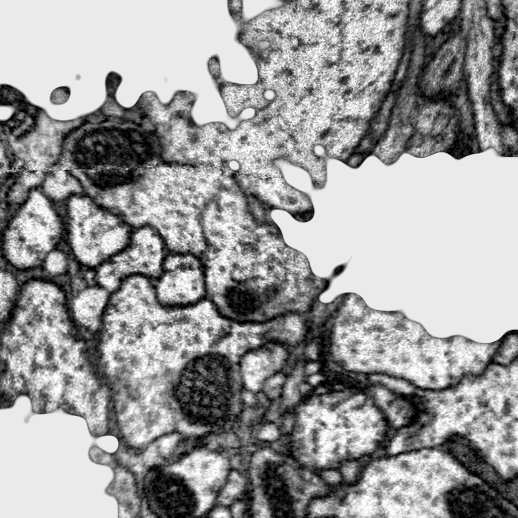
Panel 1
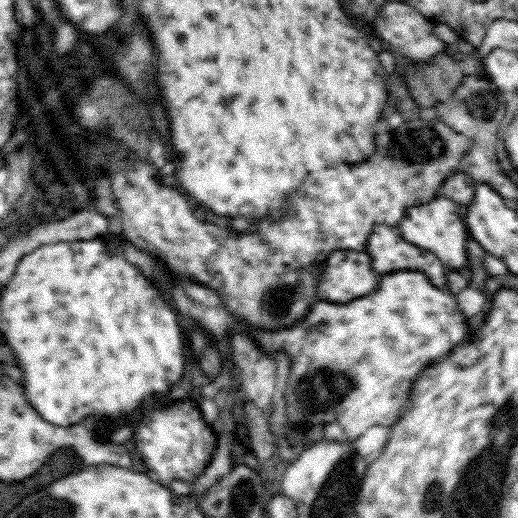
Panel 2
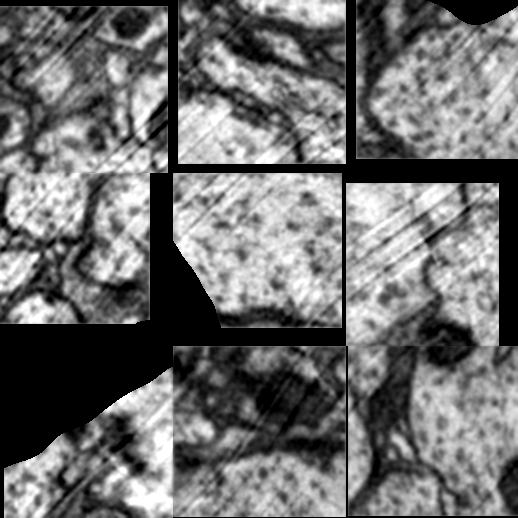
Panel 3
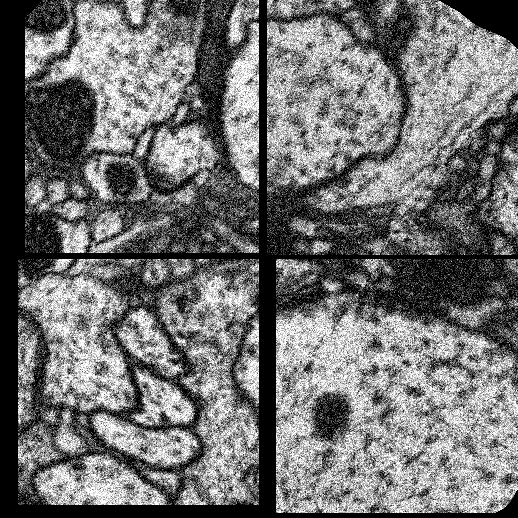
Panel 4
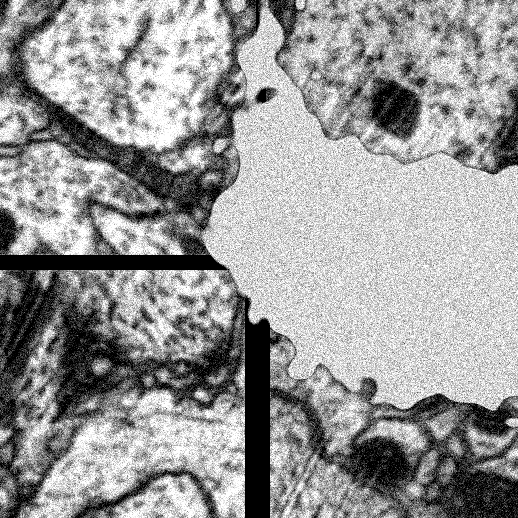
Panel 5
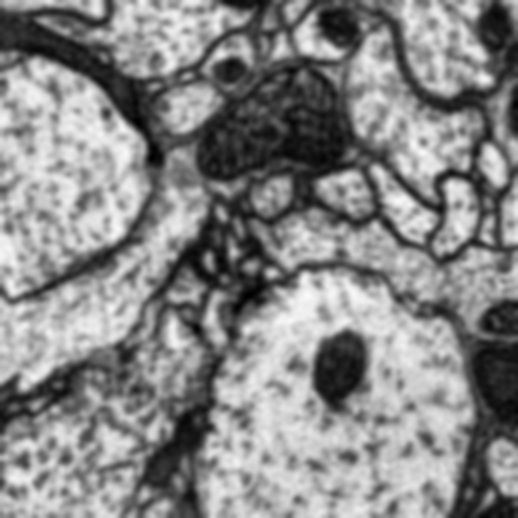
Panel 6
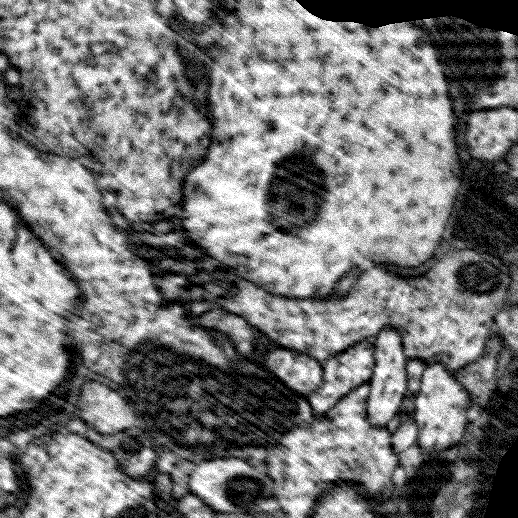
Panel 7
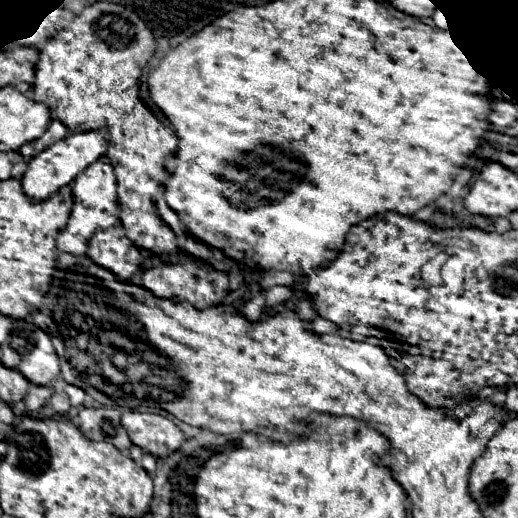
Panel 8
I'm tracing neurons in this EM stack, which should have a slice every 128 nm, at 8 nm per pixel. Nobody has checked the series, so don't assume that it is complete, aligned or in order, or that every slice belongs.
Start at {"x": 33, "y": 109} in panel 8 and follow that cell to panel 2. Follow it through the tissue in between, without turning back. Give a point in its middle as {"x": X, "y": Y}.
{"x": 498, "y": 231}

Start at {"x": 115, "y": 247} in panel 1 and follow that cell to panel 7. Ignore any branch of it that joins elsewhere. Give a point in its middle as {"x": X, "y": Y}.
{"x": 387, "y": 384}

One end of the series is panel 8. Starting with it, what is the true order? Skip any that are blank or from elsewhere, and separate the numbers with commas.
8, 7, 6, 5, 4, 3, 2, 1

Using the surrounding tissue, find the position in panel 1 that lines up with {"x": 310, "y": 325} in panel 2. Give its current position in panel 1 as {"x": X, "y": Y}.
{"x": 206, "y": 325}

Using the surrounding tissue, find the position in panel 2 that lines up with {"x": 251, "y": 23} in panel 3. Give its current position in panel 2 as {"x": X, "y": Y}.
{"x": 141, "y": 266}

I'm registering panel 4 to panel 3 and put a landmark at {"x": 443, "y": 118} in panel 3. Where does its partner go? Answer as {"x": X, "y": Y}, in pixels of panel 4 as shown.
{"x": 331, "y": 140}

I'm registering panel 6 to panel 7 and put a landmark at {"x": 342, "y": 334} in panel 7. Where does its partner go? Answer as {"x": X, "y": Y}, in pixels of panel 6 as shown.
{"x": 401, "y": 243}

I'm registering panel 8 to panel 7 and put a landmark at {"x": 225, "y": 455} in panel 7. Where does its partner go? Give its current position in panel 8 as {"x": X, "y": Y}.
{"x": 59, "y": 350}

